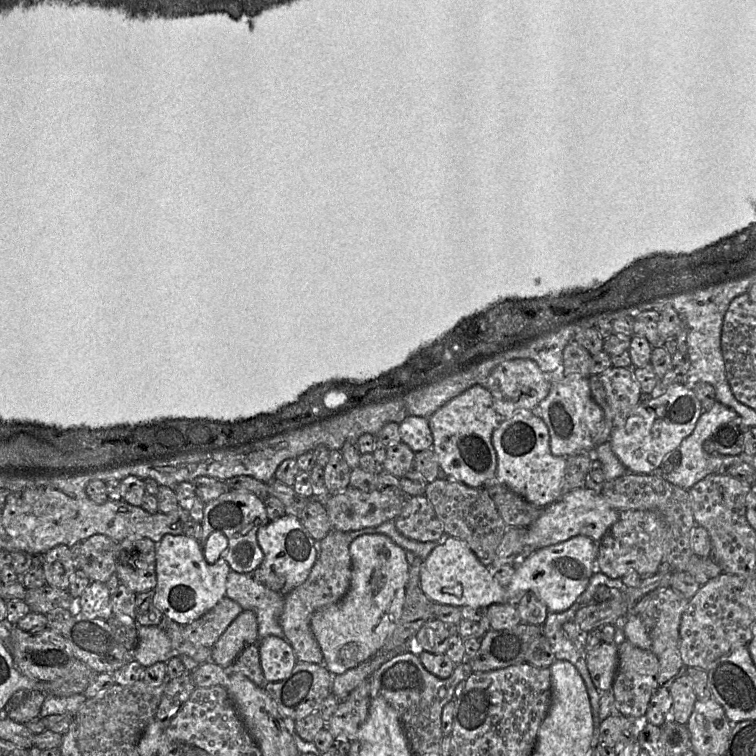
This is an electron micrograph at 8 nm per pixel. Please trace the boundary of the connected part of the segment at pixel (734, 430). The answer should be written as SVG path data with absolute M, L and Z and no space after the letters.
M740 416L721 425L710 438L715 444L716 453L724 456L743 454L745 434L749 428Z

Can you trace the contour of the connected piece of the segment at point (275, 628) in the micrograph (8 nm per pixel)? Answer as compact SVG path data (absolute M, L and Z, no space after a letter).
M231 571L226 582L226 597L237 602L243 610L255 613L258 623L258 640L267 636L285 639L279 617L284 596L256 582L250 574Z

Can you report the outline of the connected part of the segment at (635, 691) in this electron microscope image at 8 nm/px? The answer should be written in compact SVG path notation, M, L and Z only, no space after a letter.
M625 641L618 646L618 666L612 692L619 713L633 720L644 720L652 694L659 688L658 657Z

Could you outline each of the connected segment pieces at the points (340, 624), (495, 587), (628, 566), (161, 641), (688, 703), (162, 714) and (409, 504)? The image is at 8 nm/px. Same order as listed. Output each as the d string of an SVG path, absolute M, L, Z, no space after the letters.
M365 534L351 542L352 577L347 593L339 602L314 612L310 620L312 634L331 675L340 675L372 658L396 627L409 579L406 551L383 534Z
M447 537L431 551L421 565L419 581L421 590L434 604L487 608L508 602L507 589L494 579L467 543L455 537Z
M655 511L620 512L618 520L598 542L596 570L611 579L621 579L635 571L642 577L658 573L669 547L669 530L664 519Z
M138 626L137 632L138 643L134 649L134 659L144 668L157 662L166 663L176 655L162 626Z
M688 674L678 678L669 689L672 697L672 707L669 720L678 724L687 724L697 697L693 687L693 681Z
M187 670L177 678L167 679L155 718L167 723L181 709L195 688L192 672Z
M425 495L407 498L394 524L403 536L418 542L436 542L446 535L443 523Z

